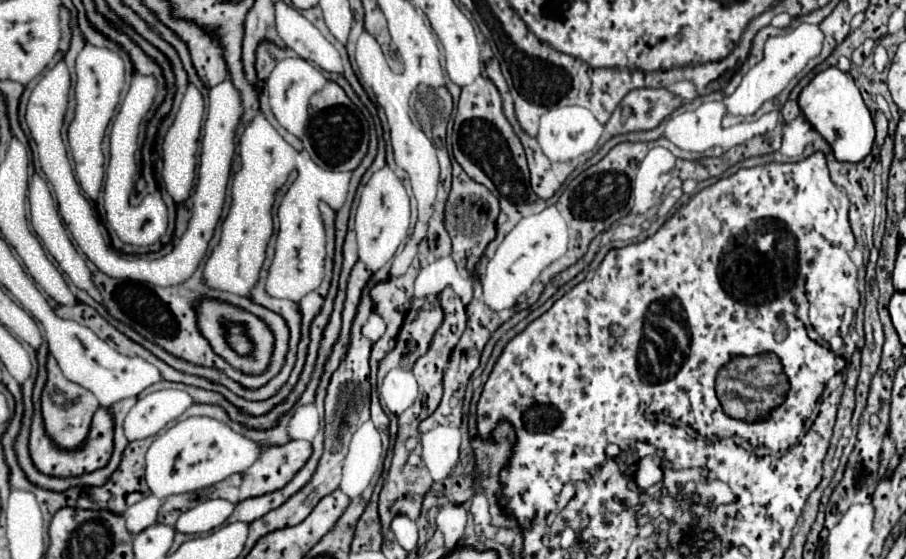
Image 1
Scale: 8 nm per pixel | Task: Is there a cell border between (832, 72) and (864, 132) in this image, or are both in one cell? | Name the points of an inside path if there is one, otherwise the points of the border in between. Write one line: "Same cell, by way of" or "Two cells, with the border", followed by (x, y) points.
Same cell, by way of (843, 102)

